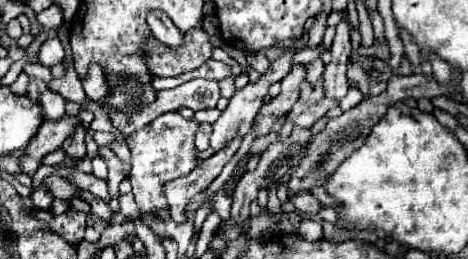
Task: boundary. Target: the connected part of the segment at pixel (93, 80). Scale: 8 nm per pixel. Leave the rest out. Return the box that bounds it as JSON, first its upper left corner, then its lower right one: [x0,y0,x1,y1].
[82,65,108,101]

